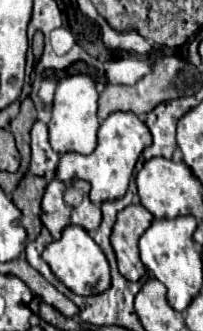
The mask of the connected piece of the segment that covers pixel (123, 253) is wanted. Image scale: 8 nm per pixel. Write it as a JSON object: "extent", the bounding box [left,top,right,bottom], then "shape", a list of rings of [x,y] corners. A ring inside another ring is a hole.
{"extent":[112,204,154,282],"shape":[[[140,204],[126,206],[112,228],[112,248],[118,258],[120,274],[130,280],[138,282],[144,276],[144,264],[138,256],[138,238],[150,228],[154,216]]]}

